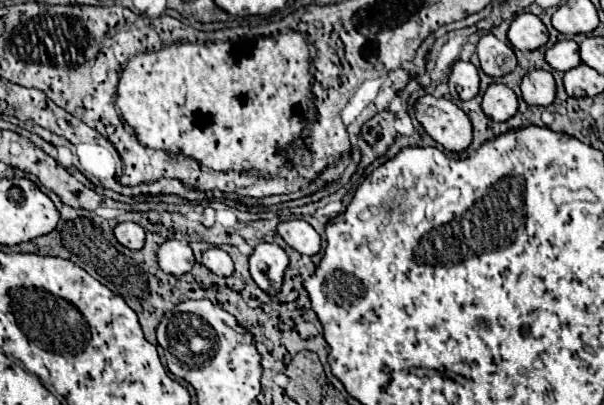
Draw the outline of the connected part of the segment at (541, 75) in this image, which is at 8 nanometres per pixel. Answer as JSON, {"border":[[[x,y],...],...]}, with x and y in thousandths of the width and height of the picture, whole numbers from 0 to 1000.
{"border":[[[876,173],[863,198],[866,247],[879,262],[909,262],[919,247],[919,198],[906,173]]]}

